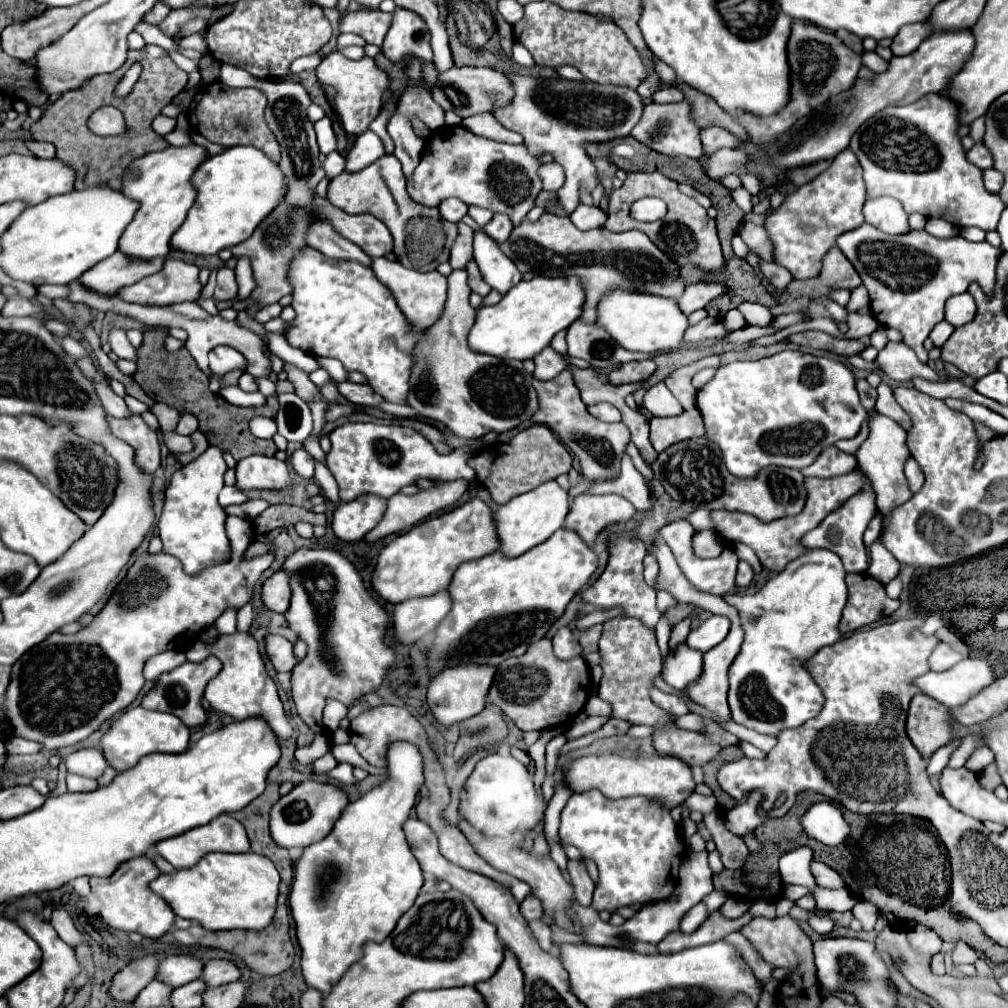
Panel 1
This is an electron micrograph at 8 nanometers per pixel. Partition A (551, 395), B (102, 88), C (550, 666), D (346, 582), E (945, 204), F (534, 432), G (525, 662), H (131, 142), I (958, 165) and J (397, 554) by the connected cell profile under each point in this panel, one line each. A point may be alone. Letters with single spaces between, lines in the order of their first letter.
A
B H
C G
D
E I
F
J

